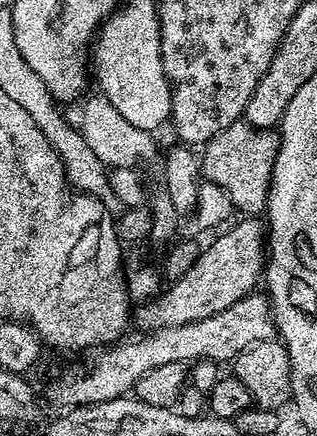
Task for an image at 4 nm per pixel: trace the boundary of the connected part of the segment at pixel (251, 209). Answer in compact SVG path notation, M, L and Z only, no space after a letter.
M246 120L235 121L217 132L201 150L201 174L204 179L229 196L232 207L243 216L259 216L267 208L267 189L279 151L279 136L274 129L259 130Z

